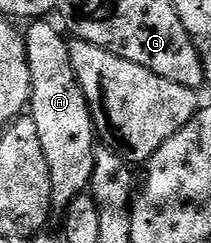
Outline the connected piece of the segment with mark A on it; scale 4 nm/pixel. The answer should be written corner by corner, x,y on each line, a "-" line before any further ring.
40,18
29,23
24,45
32,83
30,115
34,126
38,126
38,142
42,142
46,166
50,166
50,220
53,225
60,226
64,223
64,213
67,212
70,202
89,191
96,165
98,137
90,106
86,102
86,94
82,94
82,86
78,86
74,66
70,66
70,50
65,33
60,33
54,25
47,24
48,22
47,19

